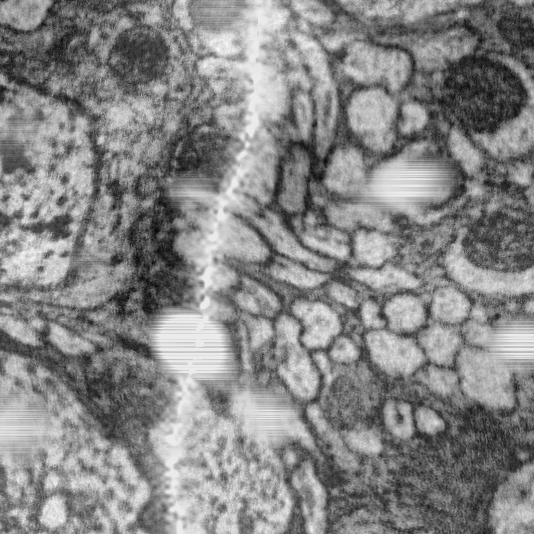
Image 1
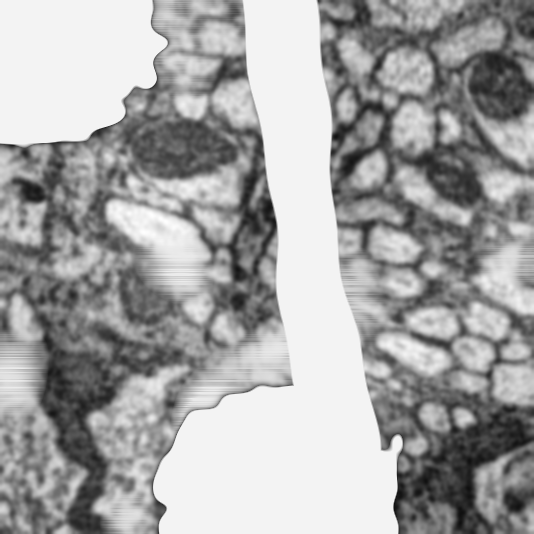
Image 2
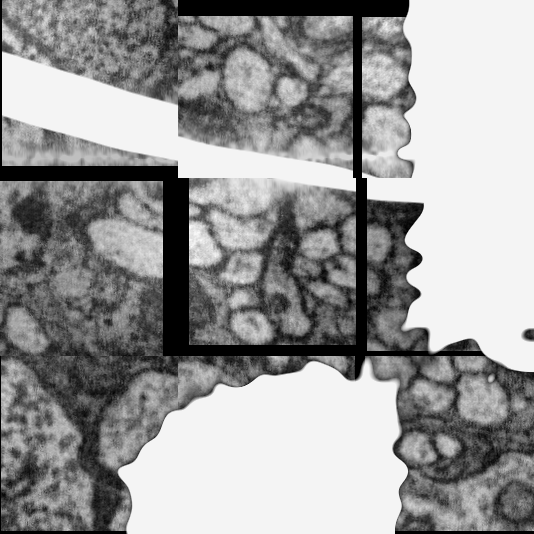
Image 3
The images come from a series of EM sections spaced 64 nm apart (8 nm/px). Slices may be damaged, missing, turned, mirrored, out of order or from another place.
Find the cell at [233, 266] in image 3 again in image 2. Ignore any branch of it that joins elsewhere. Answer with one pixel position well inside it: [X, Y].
[223, 272]

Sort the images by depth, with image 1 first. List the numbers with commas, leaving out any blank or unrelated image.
1, 2, 3

